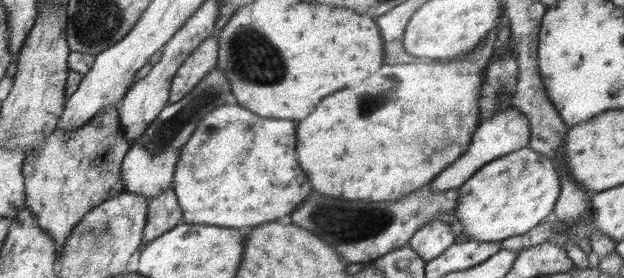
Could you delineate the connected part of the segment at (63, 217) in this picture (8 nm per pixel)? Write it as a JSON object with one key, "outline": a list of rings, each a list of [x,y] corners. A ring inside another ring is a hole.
{"outline":[[[115,104],[71,132],[57,127],[24,162],[25,205],[35,212],[41,228],[57,240],[57,257],[61,257],[65,242],[85,214],[126,190],[122,165],[132,143],[125,136],[119,109],[120,106]]]}

